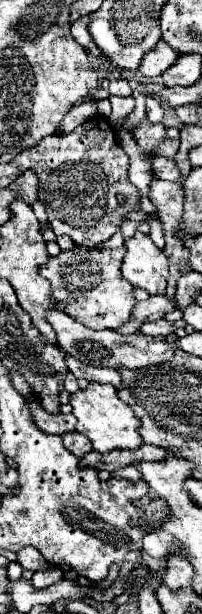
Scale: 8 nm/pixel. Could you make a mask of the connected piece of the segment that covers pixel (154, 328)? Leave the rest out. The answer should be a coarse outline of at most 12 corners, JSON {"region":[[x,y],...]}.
{"region":[[166,319],[144,323],[140,331],[144,335],[168,337],[186,323],[170,323]]}

